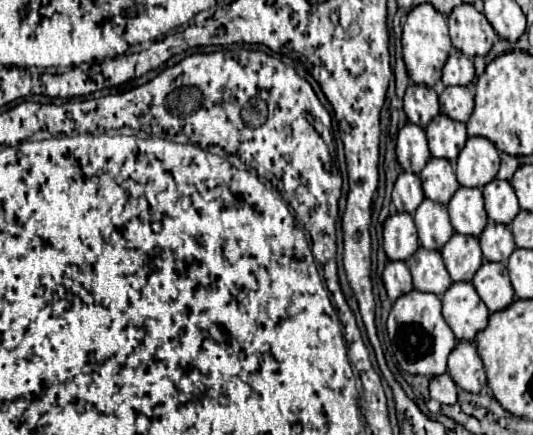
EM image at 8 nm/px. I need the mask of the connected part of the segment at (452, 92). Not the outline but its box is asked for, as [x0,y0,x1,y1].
[439,85,473,121]

